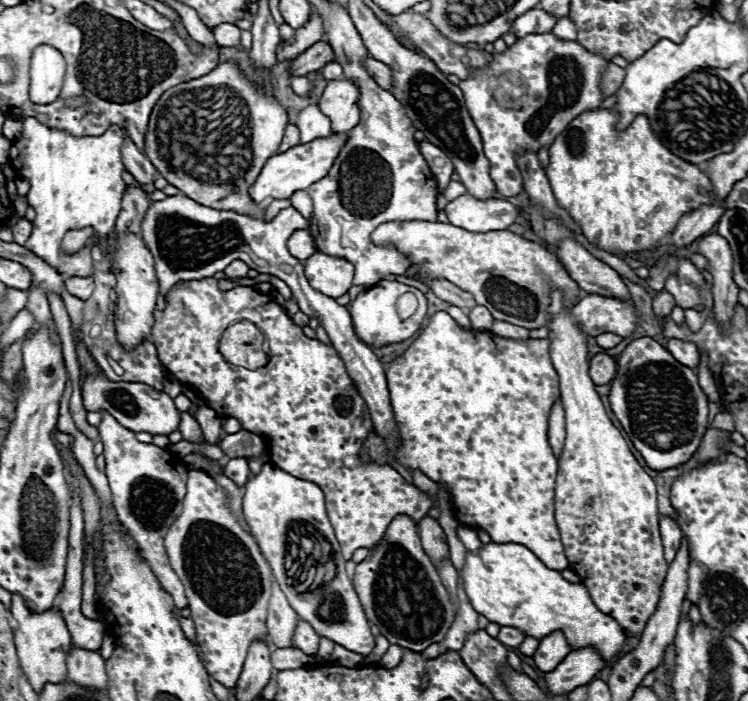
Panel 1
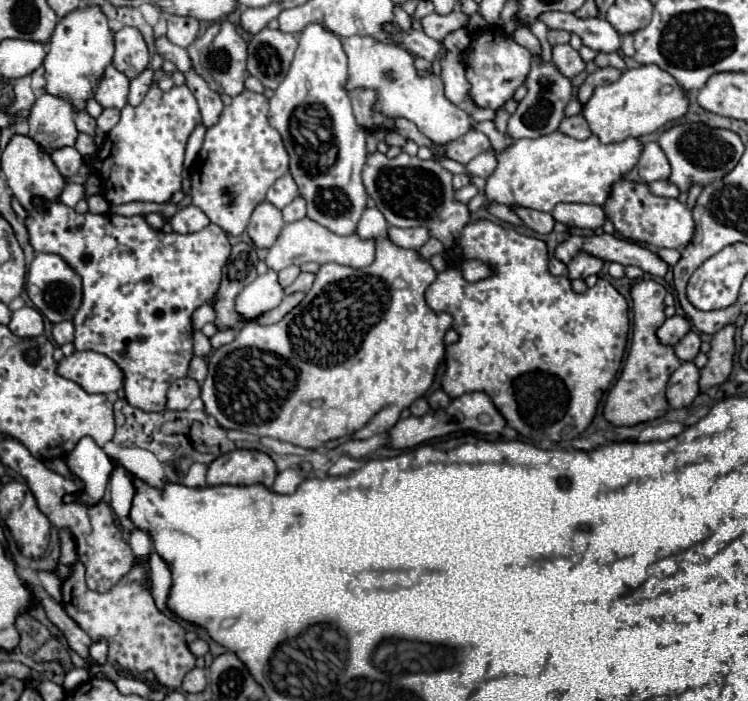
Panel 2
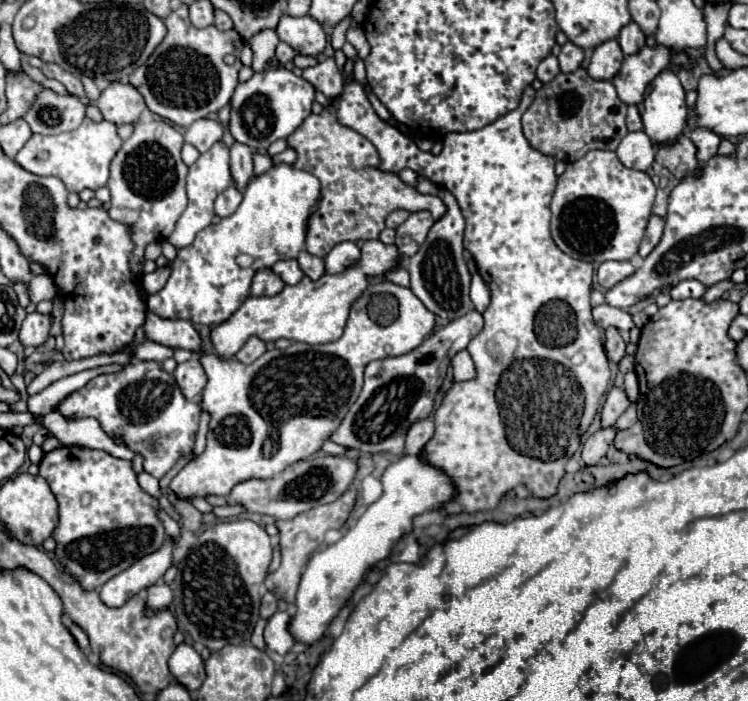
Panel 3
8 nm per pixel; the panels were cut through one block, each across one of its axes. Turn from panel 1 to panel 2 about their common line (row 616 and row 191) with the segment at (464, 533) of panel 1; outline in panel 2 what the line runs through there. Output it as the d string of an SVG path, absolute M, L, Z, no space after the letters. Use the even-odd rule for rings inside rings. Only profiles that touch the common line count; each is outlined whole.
M556 130L534 140L516 140L510 148L498 154L498 168L486 180L486 202L526 206L540 212L550 212L558 202L604 206L612 186L636 166L640 154L642 142L638 138L600 144L596 136L576 140Z

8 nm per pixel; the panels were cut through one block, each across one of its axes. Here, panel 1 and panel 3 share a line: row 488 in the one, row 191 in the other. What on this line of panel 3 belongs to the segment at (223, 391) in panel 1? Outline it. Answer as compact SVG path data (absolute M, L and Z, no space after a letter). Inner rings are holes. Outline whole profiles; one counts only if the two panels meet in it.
M328 106L322 114L312 114L304 124L288 136L288 144L298 152L296 168L312 172L322 184L322 198L316 216L312 216L306 236L306 250L324 258L340 242L372 240L386 228L384 220L390 212L404 208L408 212L430 210L434 220L446 214L446 206L438 196L420 194L414 186L404 184L398 174L382 172L380 156L374 144L352 128L342 126L336 120L336 108Z

